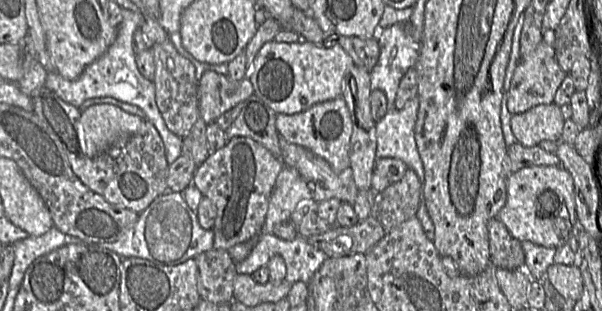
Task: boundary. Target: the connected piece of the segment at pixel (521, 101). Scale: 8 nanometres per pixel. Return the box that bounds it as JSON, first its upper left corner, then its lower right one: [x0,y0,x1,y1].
[506,40,567,116]

